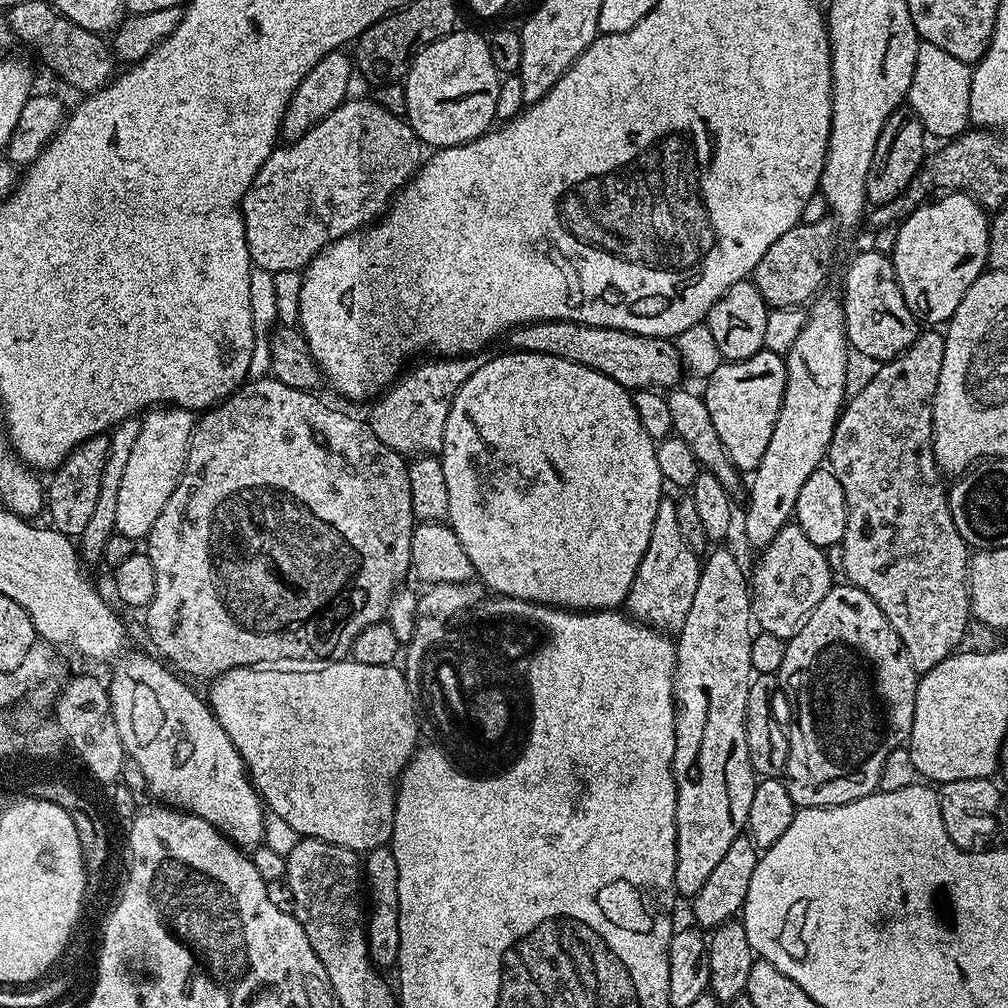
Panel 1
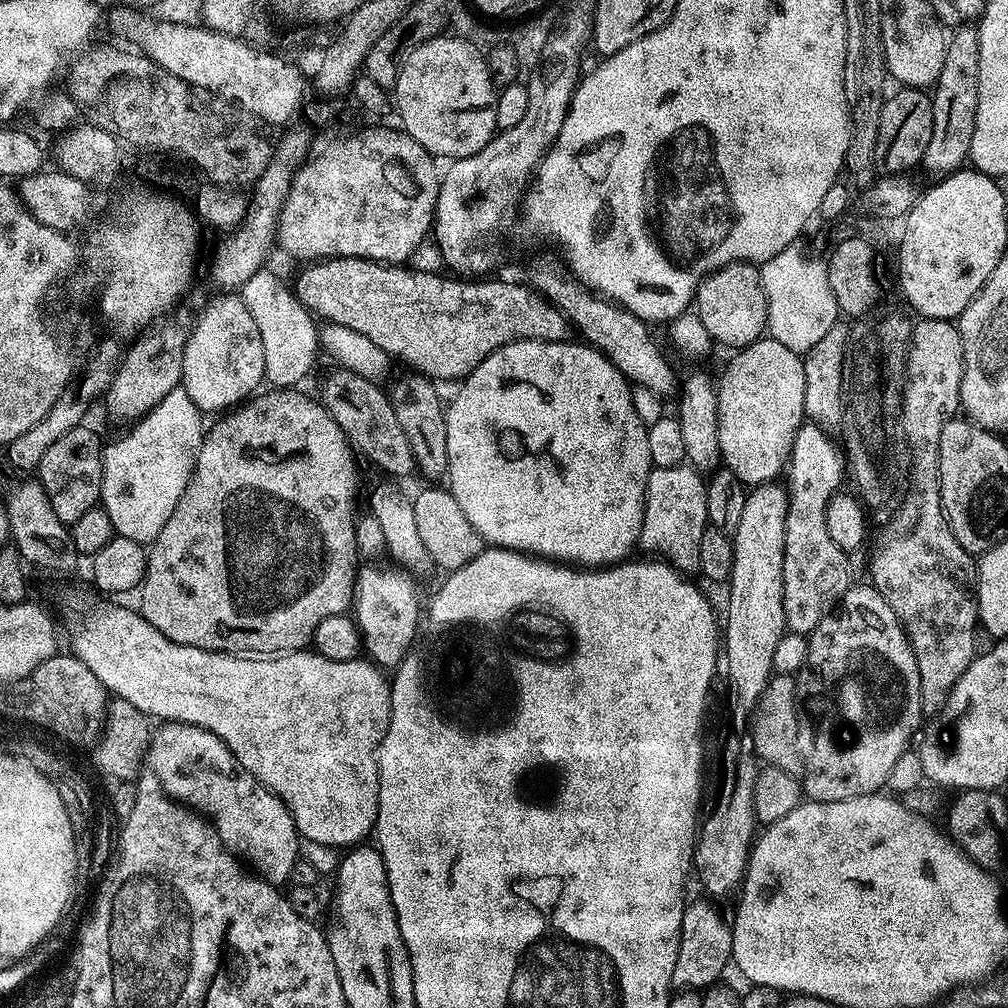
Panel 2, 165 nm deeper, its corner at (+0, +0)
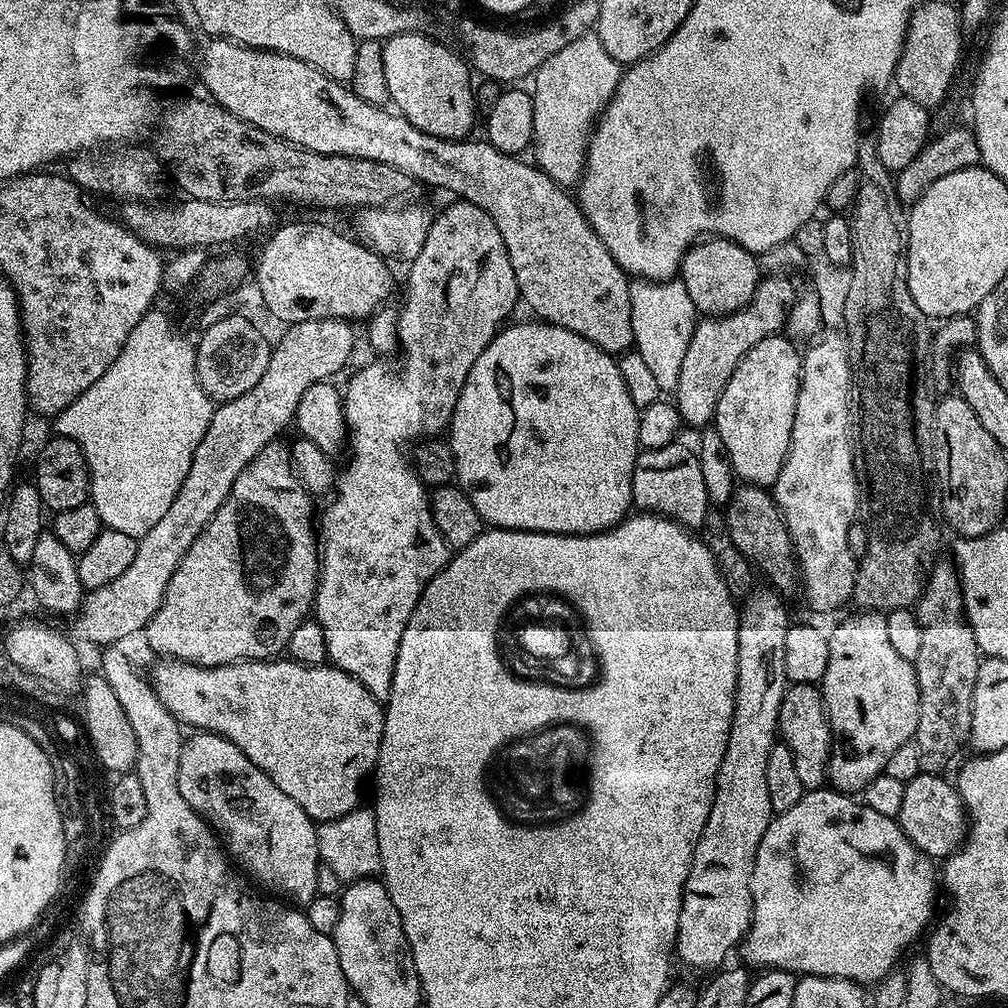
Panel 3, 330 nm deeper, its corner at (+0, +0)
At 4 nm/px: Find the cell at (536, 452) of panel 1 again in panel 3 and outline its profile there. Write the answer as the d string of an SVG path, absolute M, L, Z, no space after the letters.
M509 323L503 330L497 332L494 339L486 346L486 350L478 354L478 362L474 362L462 386L462 394L456 403L450 425L450 433L452 432L450 443L456 459L458 487L468 495L470 502L474 502L474 510L478 510L480 519L497 528L513 528L519 532L553 532L563 536L589 536L595 532L607 532L625 519L633 507L632 471L640 448L638 442L640 413L634 402L630 402L626 382L622 382L620 365L613 353L603 352L601 348L594 346L594 342L557 324L535 323Z

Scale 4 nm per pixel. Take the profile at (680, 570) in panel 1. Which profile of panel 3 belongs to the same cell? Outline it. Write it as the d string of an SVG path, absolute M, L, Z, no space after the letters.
M683 442L662 446L658 450L641 451L636 457L636 465L632 471L632 503L645 513L667 516L669 520L675 520L686 529L703 529L704 519L710 511L710 503L697 453L691 447L688 449Z

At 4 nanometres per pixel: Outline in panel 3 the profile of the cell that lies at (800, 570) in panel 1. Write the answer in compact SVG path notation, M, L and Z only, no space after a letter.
M828 330L808 345L809 348L803 349L802 352L798 406L794 410L794 430L790 434L790 446L784 465L774 485L774 499L780 513L784 515L792 539L792 551L796 553L802 592L804 588L804 596L808 599L809 606L816 612L832 612L852 600L858 563L858 557L850 554L848 537L848 527L857 523L858 509L862 504L860 484L856 480L854 470L850 404L848 408L848 387L851 384L853 387L854 373L848 357L847 335L836 330Z

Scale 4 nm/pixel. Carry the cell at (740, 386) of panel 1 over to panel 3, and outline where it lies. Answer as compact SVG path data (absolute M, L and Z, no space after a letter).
M777 334L762 338L758 346L754 346L738 362L738 370L730 374L730 382L726 382L726 390L722 390L722 398L718 398L714 427L726 444L726 454L730 456L735 475L745 484L757 486L775 485L778 474L784 465L784 459L790 446L790 434L794 430L794 410L798 406L798 390L800 389L800 369L802 356L787 335Z

